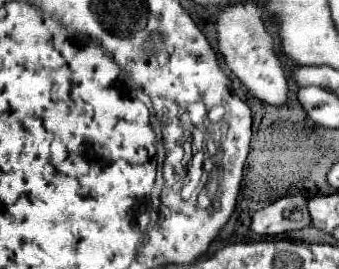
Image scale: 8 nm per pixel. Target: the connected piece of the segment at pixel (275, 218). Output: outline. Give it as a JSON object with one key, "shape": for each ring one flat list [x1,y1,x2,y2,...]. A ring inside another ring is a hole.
{"shape":[[284,196,278,202,258,210,250,220,250,230,258,236,276,236,308,226,304,196]]}

